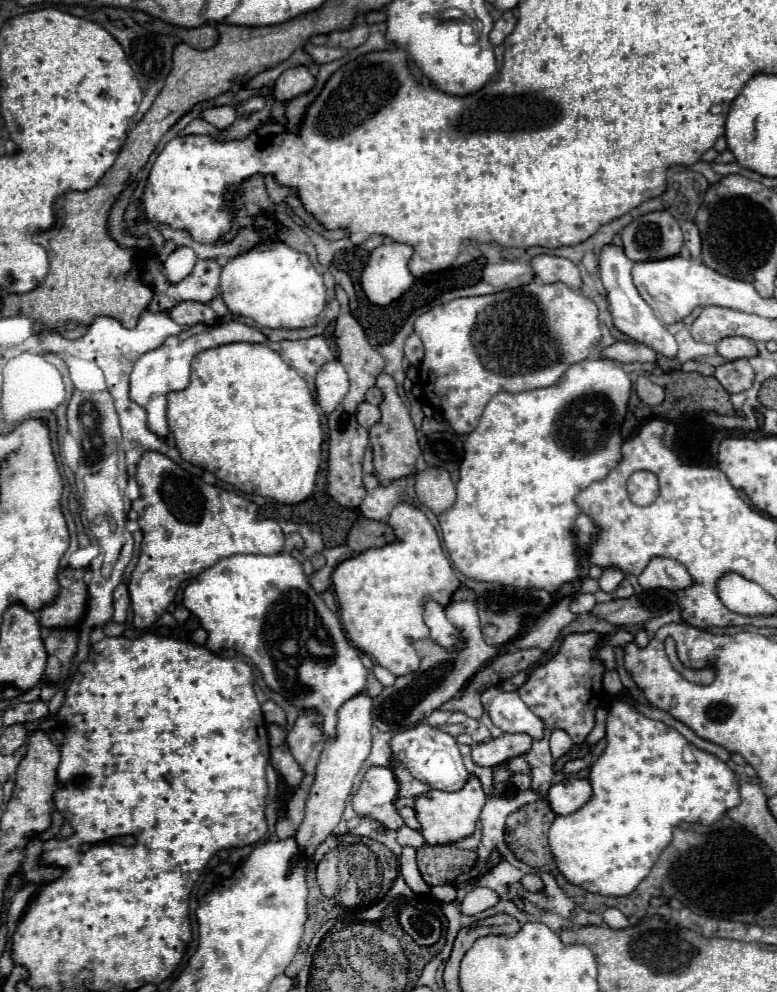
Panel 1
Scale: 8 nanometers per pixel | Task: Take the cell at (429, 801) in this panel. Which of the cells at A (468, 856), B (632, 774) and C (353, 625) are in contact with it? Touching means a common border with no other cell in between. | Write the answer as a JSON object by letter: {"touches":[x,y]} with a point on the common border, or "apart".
{"A":{"touches":[438,844]},"B":"apart","C":"apart"}

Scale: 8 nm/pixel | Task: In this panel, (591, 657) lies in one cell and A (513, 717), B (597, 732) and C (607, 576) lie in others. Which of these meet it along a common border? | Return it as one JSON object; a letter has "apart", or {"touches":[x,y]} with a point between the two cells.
{"A":{"touches":[530,708]},"B":{"touches":[593,724]},"C":"apart"}

